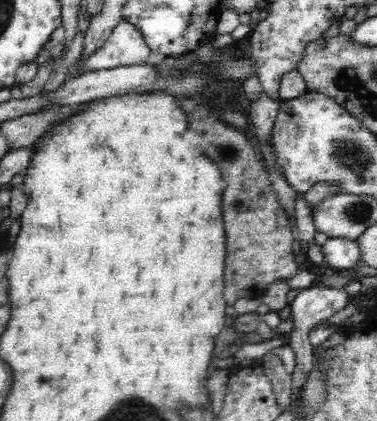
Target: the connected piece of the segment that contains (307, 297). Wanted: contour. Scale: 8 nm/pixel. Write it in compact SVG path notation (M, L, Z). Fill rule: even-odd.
M312 286L310 288L299 289L297 295L289 303L289 312L293 319L293 328L288 336L287 344L294 352L295 369L291 374L293 384L293 400L300 397L302 384L306 382L306 374L312 366L312 345L308 339L308 333L315 325L324 322L334 316L344 306L349 304L351 296L344 290L326 286Z

